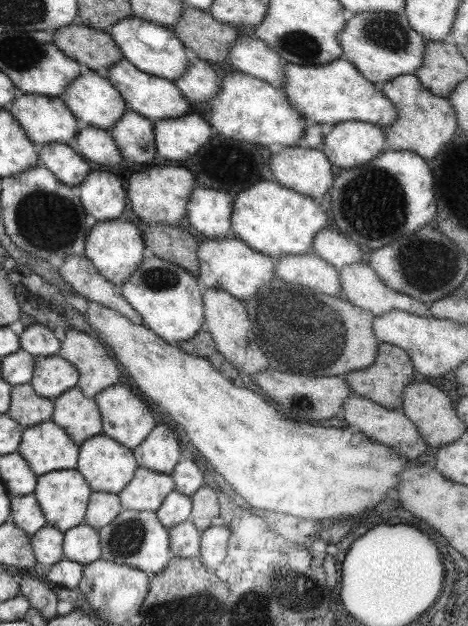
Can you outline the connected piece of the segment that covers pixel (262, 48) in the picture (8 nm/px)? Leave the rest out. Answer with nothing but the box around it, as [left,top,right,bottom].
[228,36,285,87]

